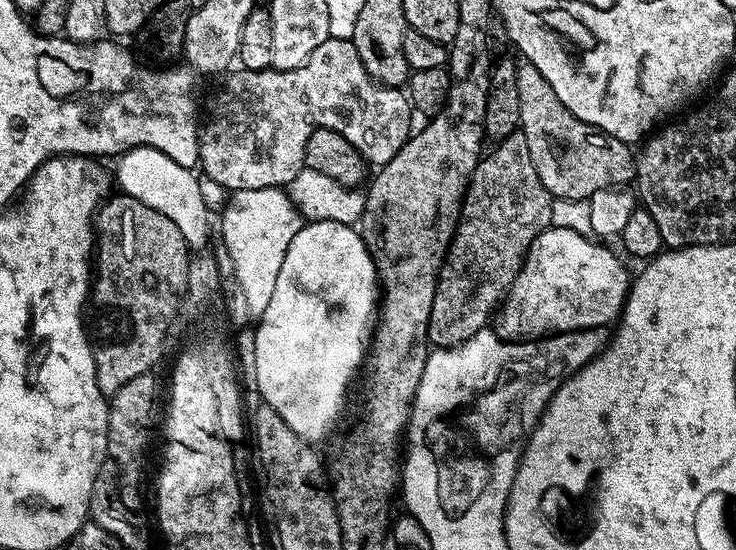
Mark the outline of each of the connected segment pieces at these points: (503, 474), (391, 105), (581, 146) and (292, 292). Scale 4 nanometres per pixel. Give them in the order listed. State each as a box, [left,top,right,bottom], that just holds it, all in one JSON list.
[[406,328,607,516],[198,48,414,193],[516,62,634,201],[254,221,378,442]]

